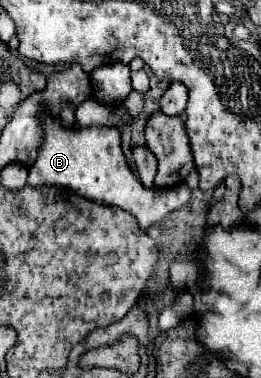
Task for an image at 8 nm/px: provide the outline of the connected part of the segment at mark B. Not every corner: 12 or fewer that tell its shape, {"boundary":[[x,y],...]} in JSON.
{"boundary":[[46,121],[30,185],[118,205],[146,231],[190,189],[146,189],[118,127]]}

